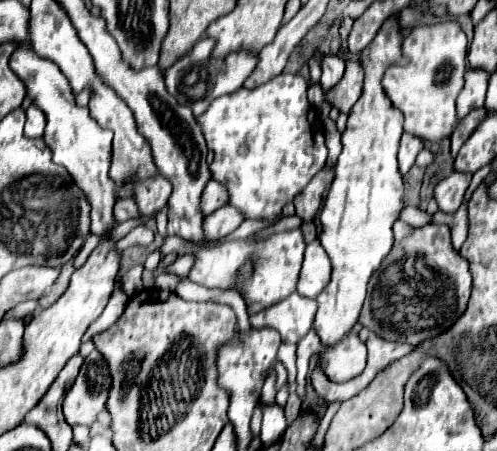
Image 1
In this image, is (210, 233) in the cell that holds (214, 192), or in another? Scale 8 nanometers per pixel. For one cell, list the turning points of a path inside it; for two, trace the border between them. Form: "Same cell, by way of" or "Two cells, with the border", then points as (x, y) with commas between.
Two cells, with the border (204, 216), (207, 216), (211, 214), (213, 211), (216, 211), (217, 209), (220, 209), (221, 207), (224, 207), (228, 204)

